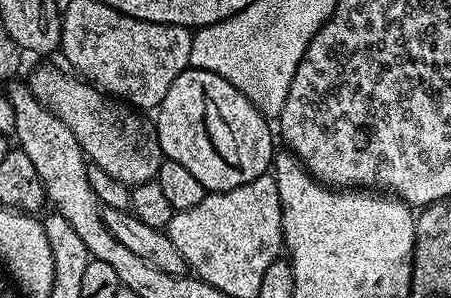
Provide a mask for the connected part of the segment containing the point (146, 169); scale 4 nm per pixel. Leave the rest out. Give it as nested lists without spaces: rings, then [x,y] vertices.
[[[44,64],[31,74],[28,85],[32,93],[70,128],[85,157],[115,181],[133,188],[155,179],[164,161],[155,129],[138,117],[141,115],[94,84],[72,76],[52,64]]]

